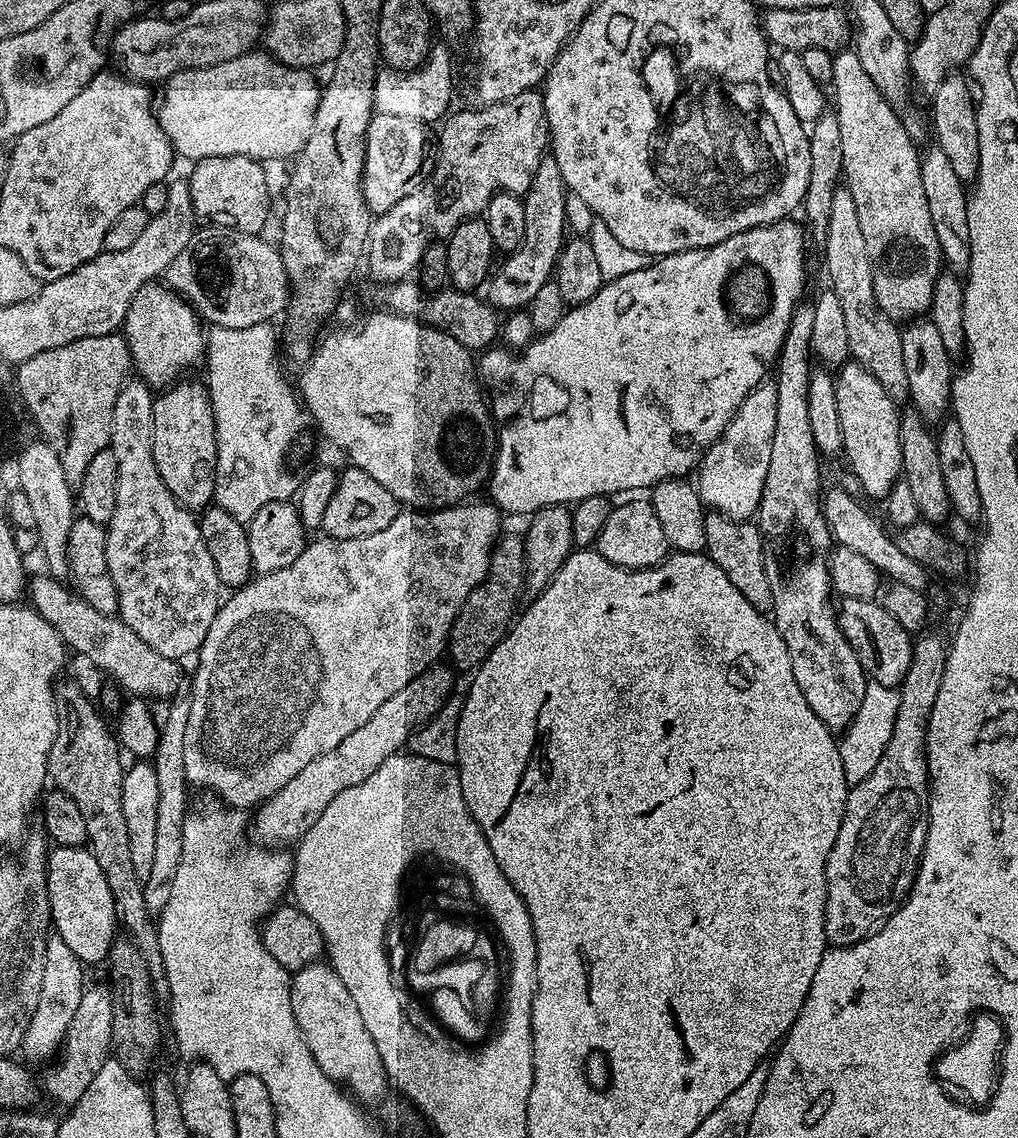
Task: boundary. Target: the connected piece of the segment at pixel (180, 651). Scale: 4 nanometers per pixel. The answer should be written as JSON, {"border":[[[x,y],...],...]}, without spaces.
{"border":[[[132,378],[125,383],[122,391],[118,394],[118,402],[114,402],[114,418],[112,419],[112,442],[111,450],[114,458],[118,461],[118,482],[116,483],[116,501],[114,502],[114,514],[106,526],[104,533],[104,545],[106,546],[106,564],[110,570],[110,578],[114,578],[114,590],[118,594],[118,606],[116,611],[122,622],[150,646],[150,650],[158,650],[162,658],[170,658],[177,662],[183,661],[183,656],[195,657],[200,651],[202,642],[206,642],[206,630],[210,630],[210,622],[218,614],[222,603],[222,585],[218,578],[218,570],[214,570],[214,561],[210,558],[210,550],[206,550],[206,542],[202,542],[200,533],[200,521],[187,508],[181,506],[166,490],[166,482],[162,482],[162,474],[158,474],[158,466],[154,466],[154,392],[143,380]]]}

